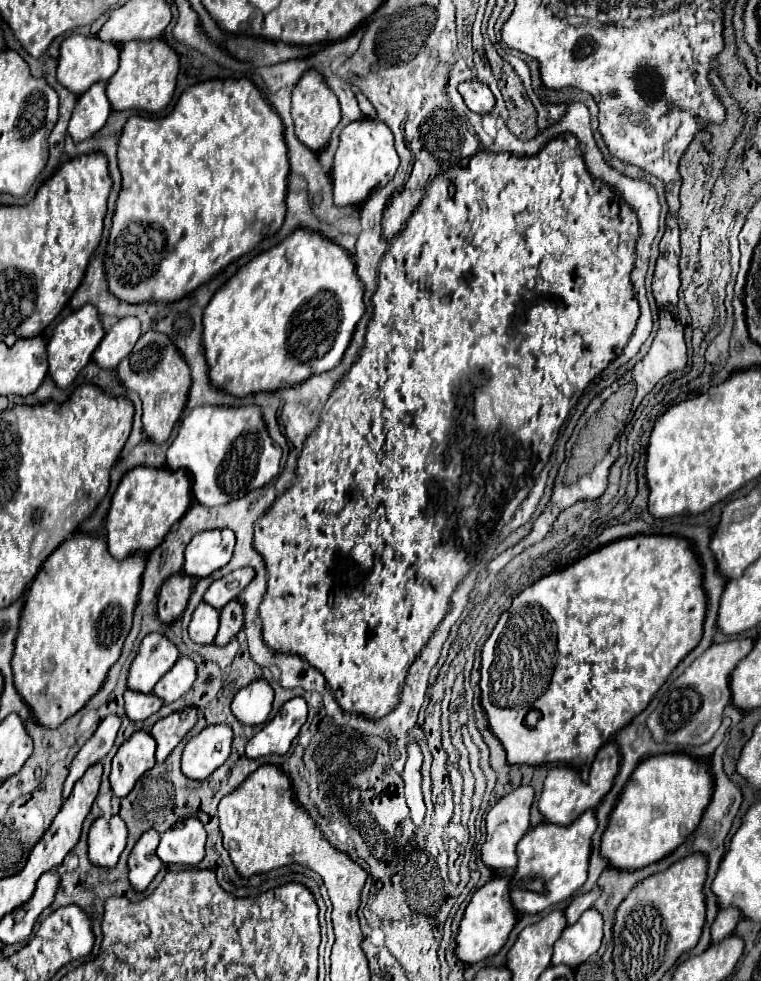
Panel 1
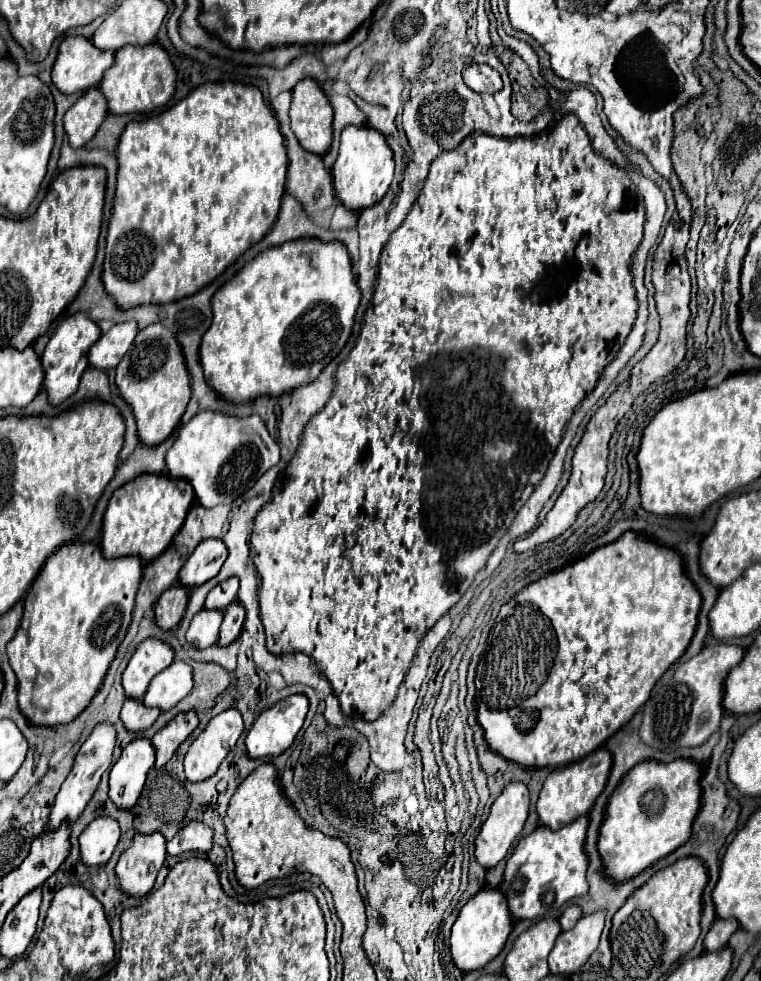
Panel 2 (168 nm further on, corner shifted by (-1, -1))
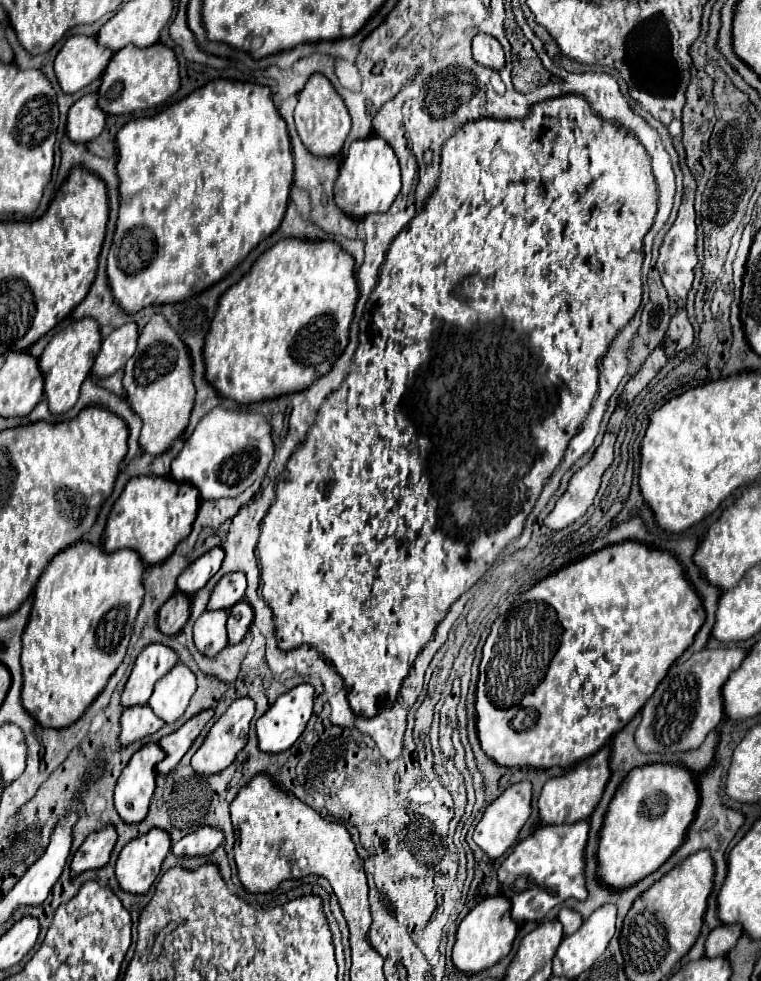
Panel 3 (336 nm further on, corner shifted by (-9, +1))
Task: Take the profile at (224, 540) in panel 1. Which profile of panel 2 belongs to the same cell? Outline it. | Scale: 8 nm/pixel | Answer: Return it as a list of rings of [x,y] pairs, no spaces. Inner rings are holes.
[[[206,539],[192,551],[188,561],[180,569],[178,581],[186,587],[202,585],[218,575],[226,557],[228,549],[220,539]]]

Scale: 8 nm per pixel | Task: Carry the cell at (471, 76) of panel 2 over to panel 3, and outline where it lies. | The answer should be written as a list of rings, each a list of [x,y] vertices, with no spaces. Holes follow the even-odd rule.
[[[478,33],[472,41],[474,59],[490,69],[500,69],[504,65],[504,51],[496,37],[488,33]]]

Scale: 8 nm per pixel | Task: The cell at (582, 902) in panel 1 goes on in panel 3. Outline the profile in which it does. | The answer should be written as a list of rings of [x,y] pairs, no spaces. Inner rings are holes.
[[[562,907],[558,913],[558,921],[564,925],[564,935],[570,935],[570,933],[578,931],[578,927],[582,925],[582,915],[578,911]]]

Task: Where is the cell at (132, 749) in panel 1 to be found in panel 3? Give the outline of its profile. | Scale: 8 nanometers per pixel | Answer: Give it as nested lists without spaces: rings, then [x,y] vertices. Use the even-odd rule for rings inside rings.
[[[146,745],[134,753],[114,789],[114,809],[126,823],[140,823],[156,787],[156,763],[164,759],[158,745]]]

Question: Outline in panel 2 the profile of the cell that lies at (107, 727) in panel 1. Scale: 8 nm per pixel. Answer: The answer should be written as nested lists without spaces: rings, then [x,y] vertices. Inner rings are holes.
[[[100,723],[94,727],[94,731],[90,733],[90,737],[84,741],[84,745],[80,747],[76,759],[74,759],[74,767],[70,771],[70,775],[66,777],[66,781],[62,783],[62,789],[58,791],[56,795],[56,803],[52,807],[52,813],[50,813],[50,821],[46,825],[46,831],[50,829],[58,829],[60,823],[68,821],[68,823],[74,823],[78,819],[78,815],[82,813],[82,809],[86,807],[86,803],[90,801],[92,793],[96,791],[98,783],[100,783],[100,777],[102,773],[108,769],[110,765],[110,759],[112,759],[112,749],[114,749],[114,743],[116,743],[116,729],[114,725],[110,723]]]

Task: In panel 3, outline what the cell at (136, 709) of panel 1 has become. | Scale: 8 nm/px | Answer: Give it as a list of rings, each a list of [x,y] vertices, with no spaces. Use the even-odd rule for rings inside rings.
[[[148,705],[124,709],[124,713],[120,717],[118,743],[122,747],[128,747],[130,743],[134,743],[138,739],[156,733],[162,725],[164,725],[164,721],[160,717],[156,717]]]

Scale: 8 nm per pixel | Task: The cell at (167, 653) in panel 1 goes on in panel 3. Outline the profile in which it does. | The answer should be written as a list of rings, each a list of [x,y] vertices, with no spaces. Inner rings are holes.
[[[152,643],[144,647],[124,685],[124,691],[120,697],[122,707],[146,705],[152,695],[154,683],[160,677],[164,677],[176,663],[178,663],[178,655],[162,643]]]

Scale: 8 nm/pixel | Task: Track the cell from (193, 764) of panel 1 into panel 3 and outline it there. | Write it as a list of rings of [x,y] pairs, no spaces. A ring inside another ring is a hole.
[[[240,697],[236,699],[228,711],[212,725],[212,729],[208,731],[202,747],[194,753],[192,757],[192,767],[198,775],[214,775],[218,771],[224,771],[236,757],[236,753],[246,745],[248,739],[248,729],[250,729],[250,721],[254,717],[254,701],[250,697]]]

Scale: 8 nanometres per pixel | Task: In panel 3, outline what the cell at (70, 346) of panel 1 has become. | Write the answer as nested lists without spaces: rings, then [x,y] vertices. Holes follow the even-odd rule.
[[[80,319],[56,333],[46,345],[44,353],[38,359],[38,369],[44,377],[44,397],[54,415],[66,413],[74,407],[80,393],[80,385],[92,371],[92,363],[100,351],[100,343],[100,325],[94,319]]]

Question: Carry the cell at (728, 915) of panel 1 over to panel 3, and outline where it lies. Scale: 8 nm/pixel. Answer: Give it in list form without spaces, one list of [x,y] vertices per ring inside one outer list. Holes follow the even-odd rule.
[[[718,925],[712,929],[704,941],[706,957],[724,957],[740,939],[742,927],[740,925]]]

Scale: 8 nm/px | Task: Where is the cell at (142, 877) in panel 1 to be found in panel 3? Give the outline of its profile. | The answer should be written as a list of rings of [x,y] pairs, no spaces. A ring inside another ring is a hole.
[[[150,829],[130,841],[116,861],[116,879],[120,887],[128,893],[146,893],[156,881],[170,845],[170,835],[164,829]]]

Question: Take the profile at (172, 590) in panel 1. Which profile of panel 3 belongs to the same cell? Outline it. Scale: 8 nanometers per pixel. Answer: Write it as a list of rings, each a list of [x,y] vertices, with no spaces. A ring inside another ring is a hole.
[[[174,593],[158,611],[158,627],[166,635],[176,635],[182,631],[190,615],[190,599],[184,593]]]

